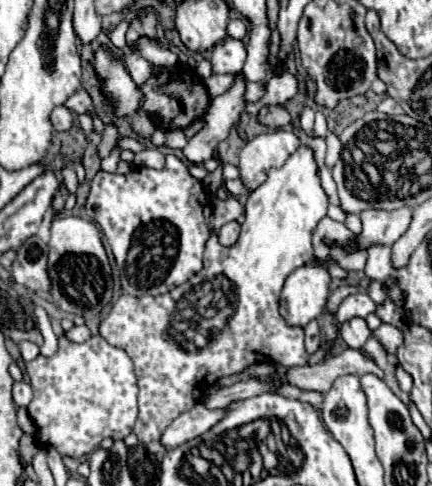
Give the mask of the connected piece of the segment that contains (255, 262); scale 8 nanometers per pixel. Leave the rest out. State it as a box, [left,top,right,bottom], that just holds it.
[99,145,329,443]

